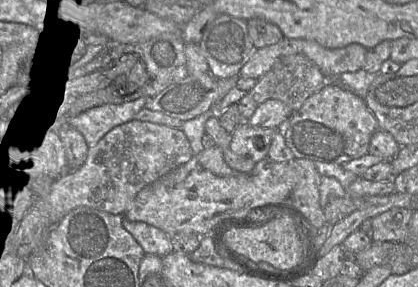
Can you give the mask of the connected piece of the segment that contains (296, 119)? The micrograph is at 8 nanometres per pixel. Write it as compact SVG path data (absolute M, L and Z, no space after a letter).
M330 82L311 95L299 110L291 112L276 130L283 135L287 146L296 158L345 164L369 153L371 137L378 129L380 129L378 121L363 98L337 82Z

